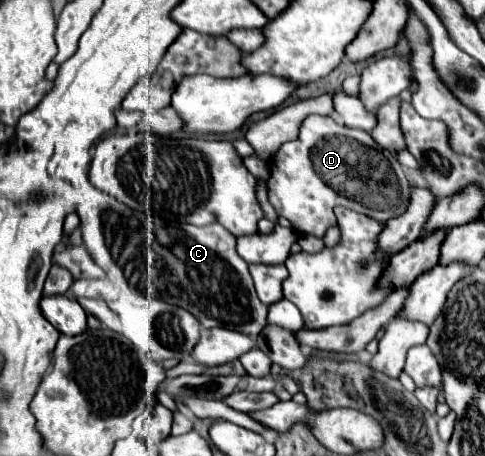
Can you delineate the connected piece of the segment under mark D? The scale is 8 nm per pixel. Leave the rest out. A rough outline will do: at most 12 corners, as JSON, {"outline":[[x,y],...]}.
{"outline":[[309,115],[269,201],[323,237],[337,205],[385,223],[411,197],[369,133]]}

